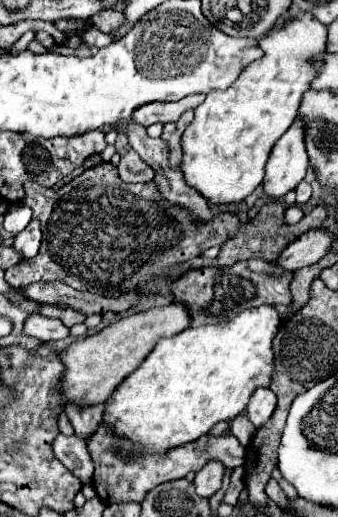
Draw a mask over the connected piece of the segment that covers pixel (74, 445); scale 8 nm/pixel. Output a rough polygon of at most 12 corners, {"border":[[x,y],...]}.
{"border":[[57,435],[55,457],[81,479],[93,483],[95,465],[81,437]]}

